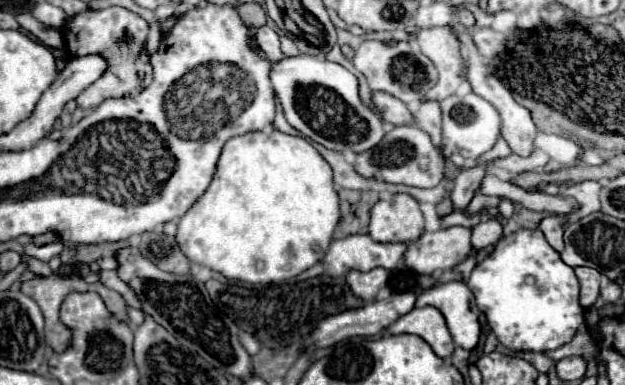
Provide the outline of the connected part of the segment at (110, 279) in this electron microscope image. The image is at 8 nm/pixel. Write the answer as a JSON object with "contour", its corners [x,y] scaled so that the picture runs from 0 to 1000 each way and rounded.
{"contour":[[[163,704],[163,709],[160,709],[160,735],[163,735],[166,745],[173,745],[173,751],[186,751],[186,756],[202,777],[202,787],[205,787],[208,797],[224,797],[224,787],[221,787],[221,777],[218,777],[218,766],[211,761],[211,751],[208,751],[182,704]]]}

